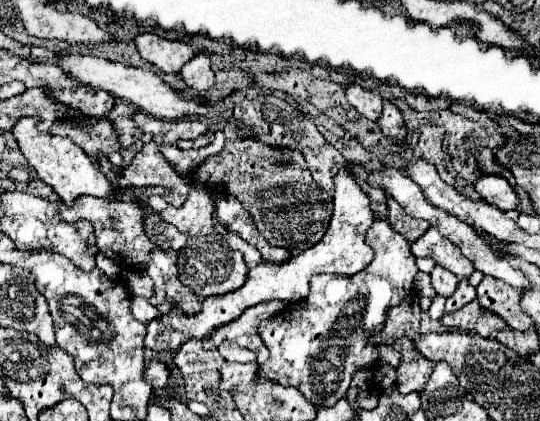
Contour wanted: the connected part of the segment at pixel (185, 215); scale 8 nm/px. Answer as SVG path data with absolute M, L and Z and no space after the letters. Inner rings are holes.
M191 184L189 196L187 196L183 208L169 206L161 212L161 218L165 222L177 226L181 232L187 232L187 244L177 254L177 268L179 268L179 280L185 286L189 286L197 298L233 292L233 290L241 288L247 278L247 266L245 266L241 252L231 250L227 240L215 230L213 210L215 210L215 202L213 202L211 194L207 190L195 188L195 184Z

